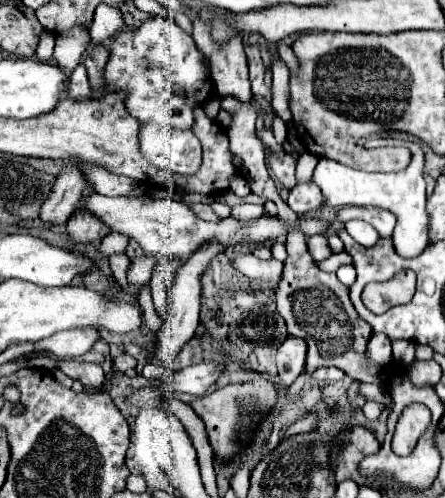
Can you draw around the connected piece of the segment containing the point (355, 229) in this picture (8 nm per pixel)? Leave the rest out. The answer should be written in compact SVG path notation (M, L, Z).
M350 220L350 222L346 222L346 230L348 230L350 236L354 236L354 240L358 244L362 244L366 248L372 248L380 240L378 232L370 224L366 224L362 220Z

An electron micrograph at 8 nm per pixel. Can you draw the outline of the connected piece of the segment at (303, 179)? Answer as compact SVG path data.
M304 151L297 161L296 179L297 184L302 184L310 181L314 168L318 162L318 158L308 151Z

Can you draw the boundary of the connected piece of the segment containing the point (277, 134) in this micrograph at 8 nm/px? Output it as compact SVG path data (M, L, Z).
M270 110L270 116L272 116L272 132L274 132L274 138L276 138L276 142L280 146L284 146L286 144L286 126L284 126L284 122L272 110Z

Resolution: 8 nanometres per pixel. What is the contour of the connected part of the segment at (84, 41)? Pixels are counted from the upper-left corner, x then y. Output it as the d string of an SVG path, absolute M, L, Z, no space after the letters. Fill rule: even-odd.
M74 28L70 32L60 32L56 36L56 48L54 48L54 60L56 64L70 74L82 60L84 50L90 44L88 28Z

